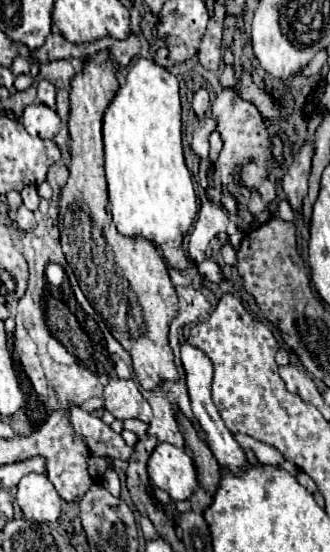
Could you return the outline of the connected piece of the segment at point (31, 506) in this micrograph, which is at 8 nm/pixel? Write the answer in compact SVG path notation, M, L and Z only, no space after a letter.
M26 474L18 484L18 506L26 520L56 522L60 518L60 496L44 474Z

